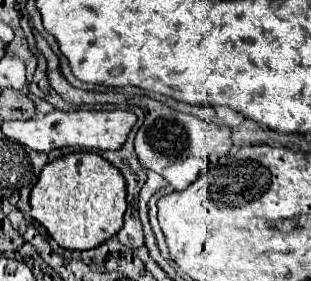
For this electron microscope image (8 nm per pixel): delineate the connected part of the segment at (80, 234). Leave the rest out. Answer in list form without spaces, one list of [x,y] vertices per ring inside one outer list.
[[[70,152],[62,158],[56,158],[48,162],[40,176],[38,182],[30,190],[30,214],[34,220],[38,220],[50,234],[50,238],[68,250],[90,250],[106,242],[110,236],[114,236],[124,222],[124,212],[126,212],[126,182],[122,174],[106,162],[100,154],[94,152]]]

